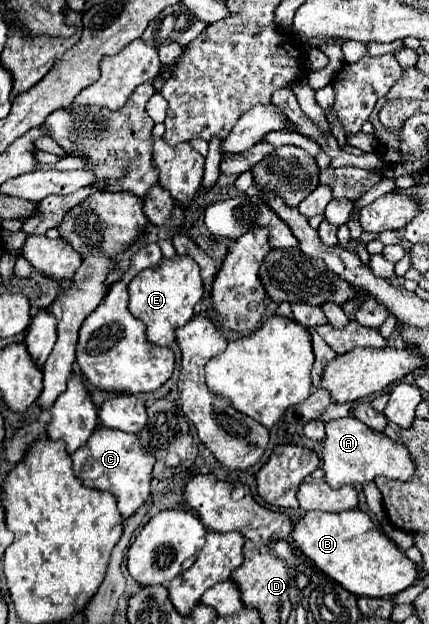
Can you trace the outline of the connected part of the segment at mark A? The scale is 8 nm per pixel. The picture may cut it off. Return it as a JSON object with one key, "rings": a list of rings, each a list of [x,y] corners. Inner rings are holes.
{"rings":[[[355,415],[335,419],[325,423],[327,439],[323,447],[323,471],[325,471],[325,481],[331,487],[341,487],[341,485],[363,485],[367,481],[373,481],[379,475],[385,475],[389,479],[399,479],[399,481],[409,481],[413,477],[413,461],[409,457],[409,451],[399,443],[391,441],[385,433],[373,431],[371,427],[365,427]]]}

